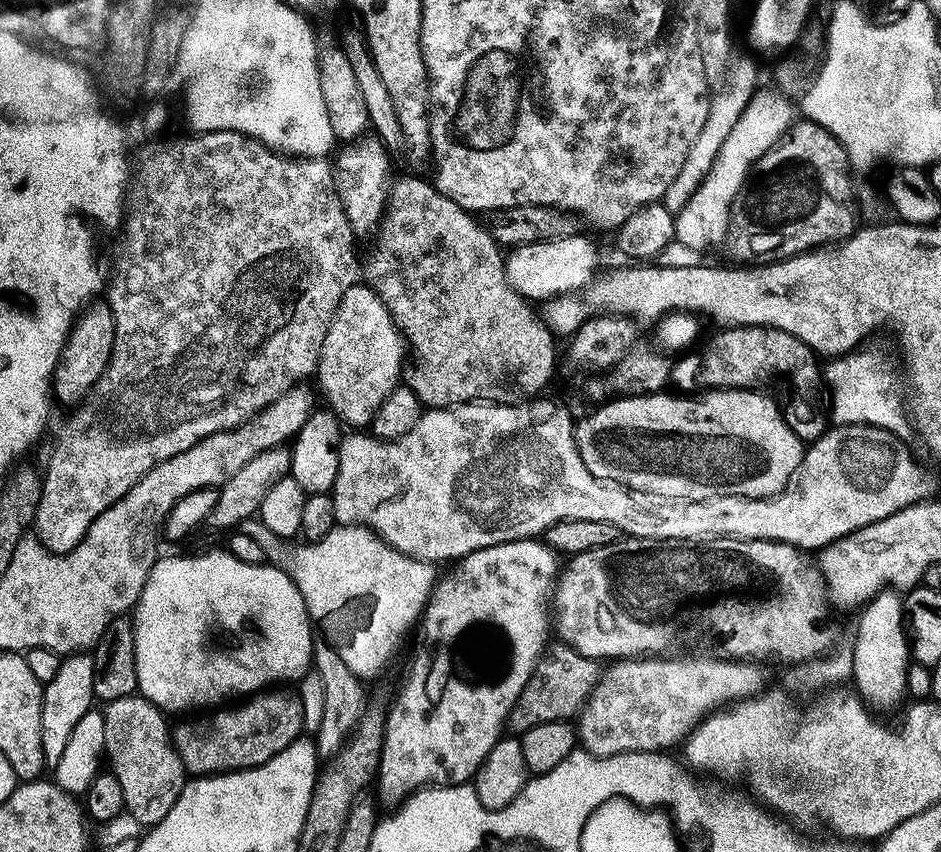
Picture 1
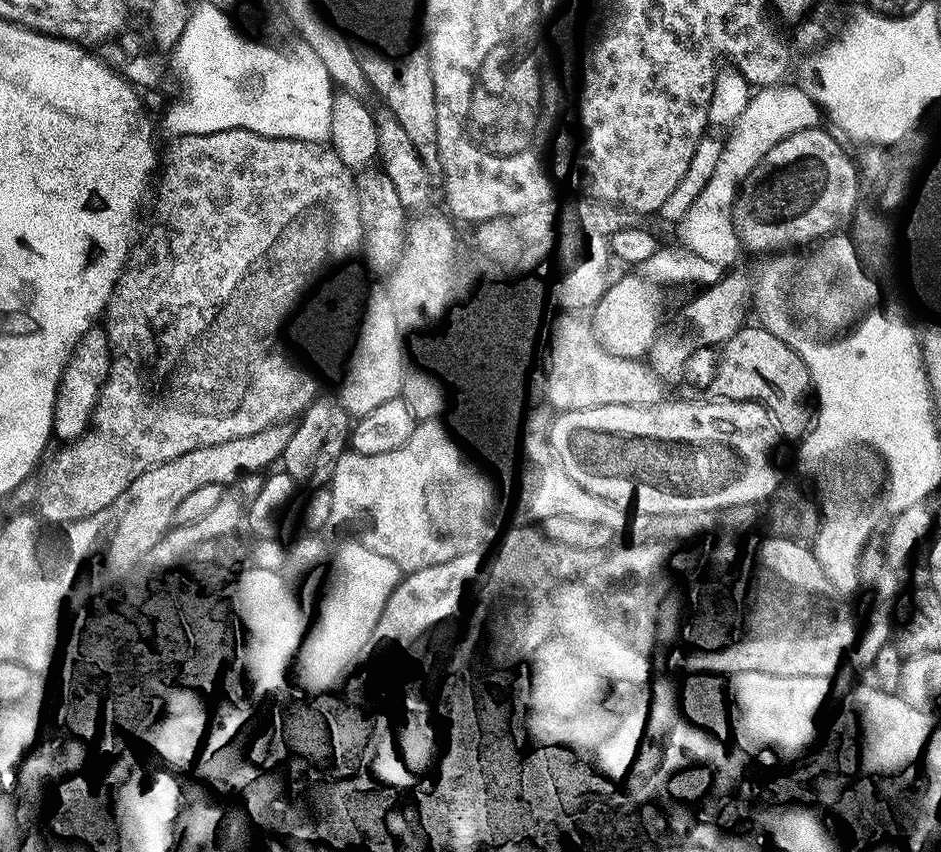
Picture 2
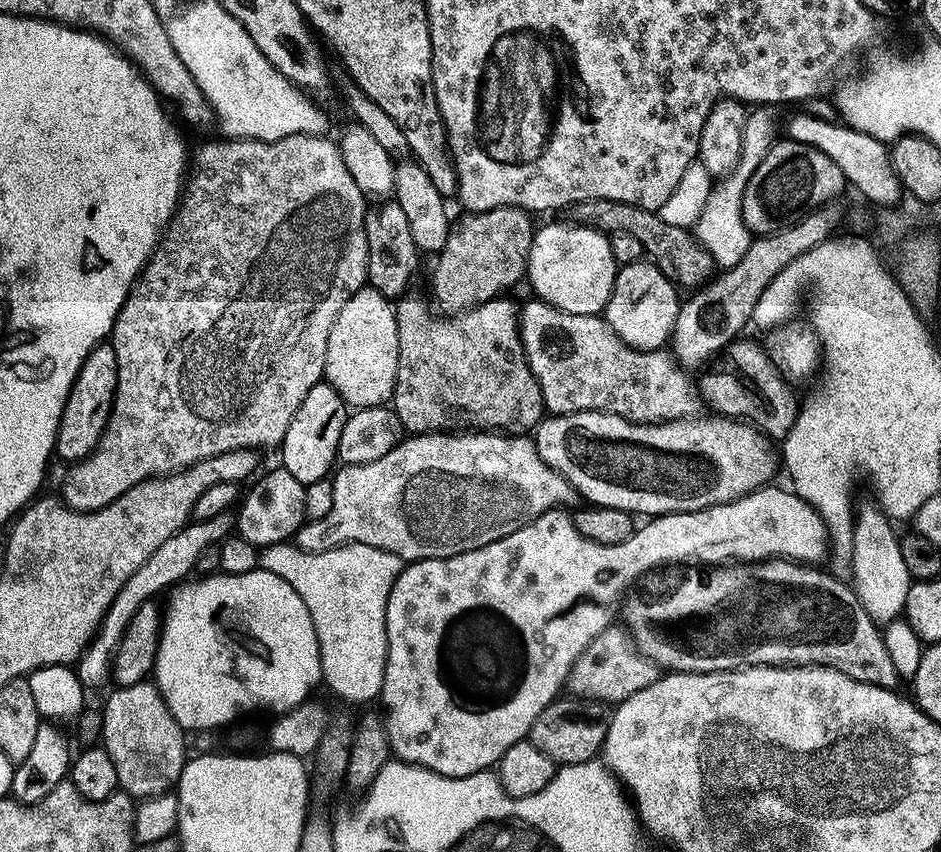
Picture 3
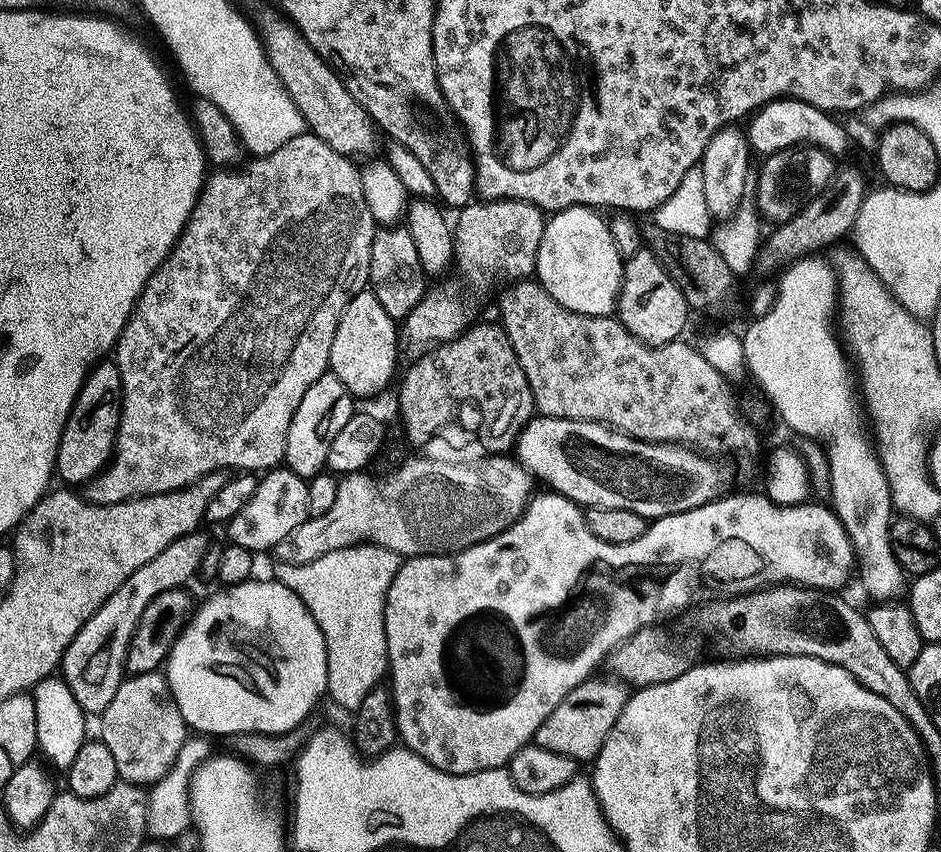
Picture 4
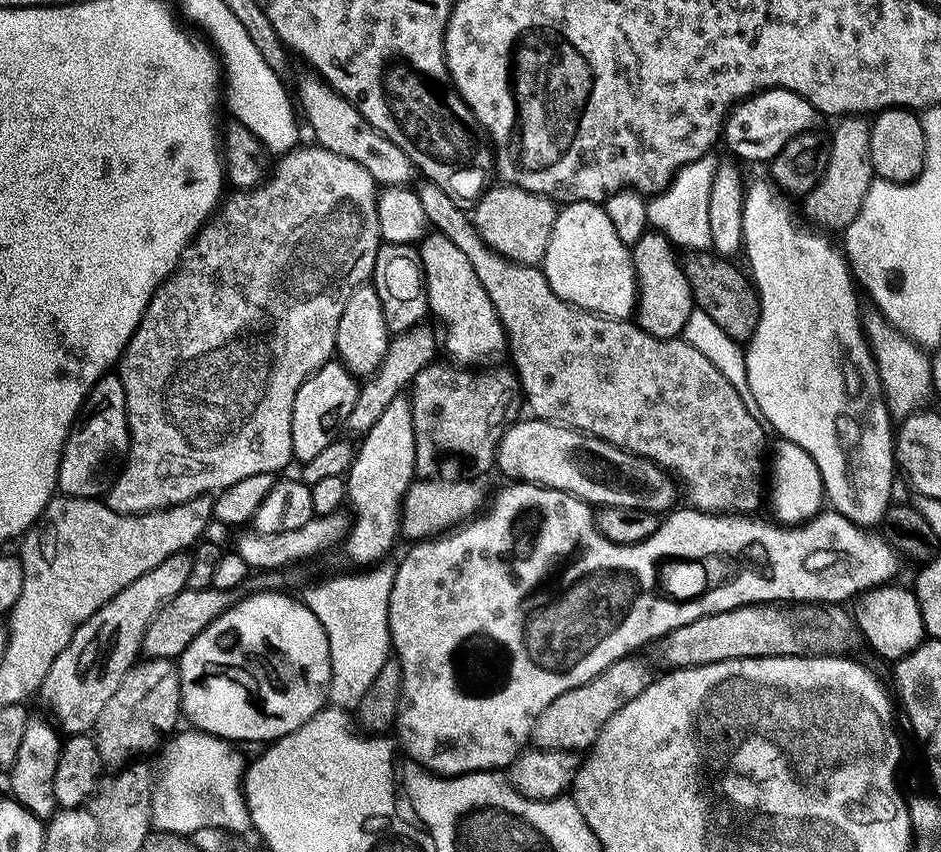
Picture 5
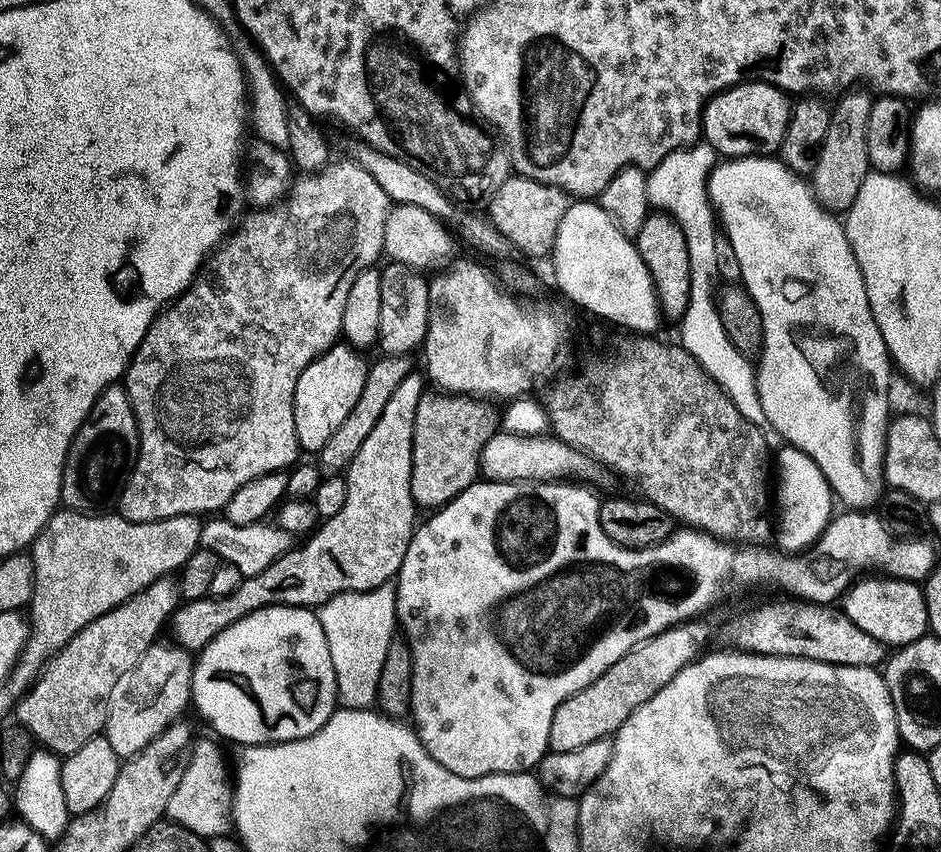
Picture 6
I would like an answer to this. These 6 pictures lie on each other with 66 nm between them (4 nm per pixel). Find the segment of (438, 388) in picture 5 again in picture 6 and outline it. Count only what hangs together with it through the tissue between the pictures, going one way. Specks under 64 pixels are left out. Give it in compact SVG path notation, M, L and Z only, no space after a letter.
M425 391L414 414L412 477L410 478L412 500L421 509L439 509L449 504L459 492L477 483L480 476L482 450L502 424L501 413L498 408L496 412L496 408L495 403L484 398Z

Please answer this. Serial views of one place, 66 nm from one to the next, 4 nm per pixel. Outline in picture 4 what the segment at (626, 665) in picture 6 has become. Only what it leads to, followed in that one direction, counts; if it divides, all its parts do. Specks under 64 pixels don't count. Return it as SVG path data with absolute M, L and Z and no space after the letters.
M589 678L583 680L578 686L574 686L574 690L570 690L570 694L566 694L562 698L562 702L558 702L558 706L554 706L554 710L550 710L546 722L542 722L542 726L538 726L534 737L535 744L546 750L554 750L554 754L562 754L577 762L595 761L610 730L618 722L630 695L629 685L622 680L596 679Z

